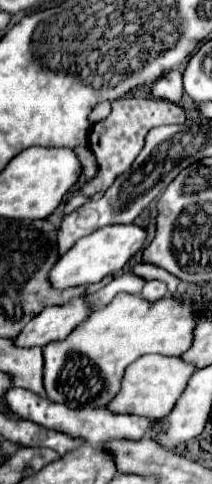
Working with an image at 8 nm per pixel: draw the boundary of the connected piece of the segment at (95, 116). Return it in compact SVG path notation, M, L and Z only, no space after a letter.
M103 101L103 103L99 103L99 105L97 105L97 107L91 111L89 121L91 121L91 123L99 123L99 121L103 121L103 119L109 115L109 111L111 111L109 101Z

